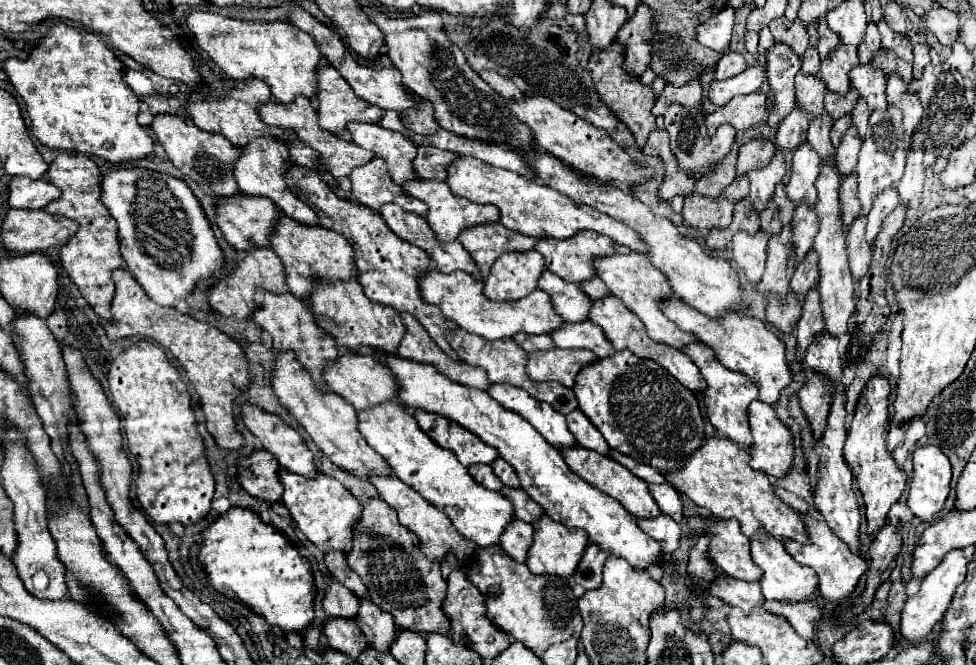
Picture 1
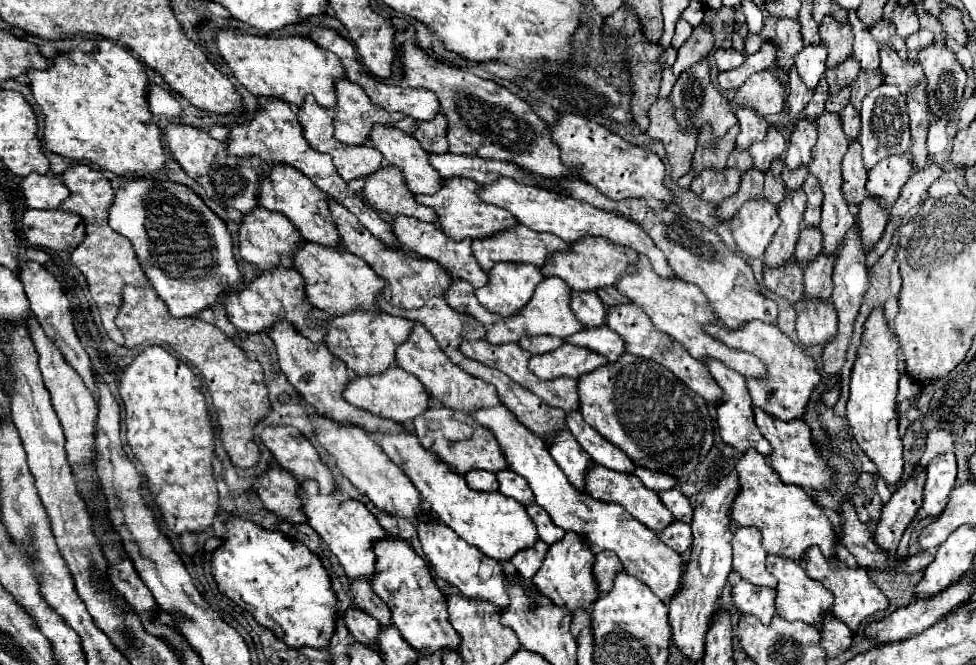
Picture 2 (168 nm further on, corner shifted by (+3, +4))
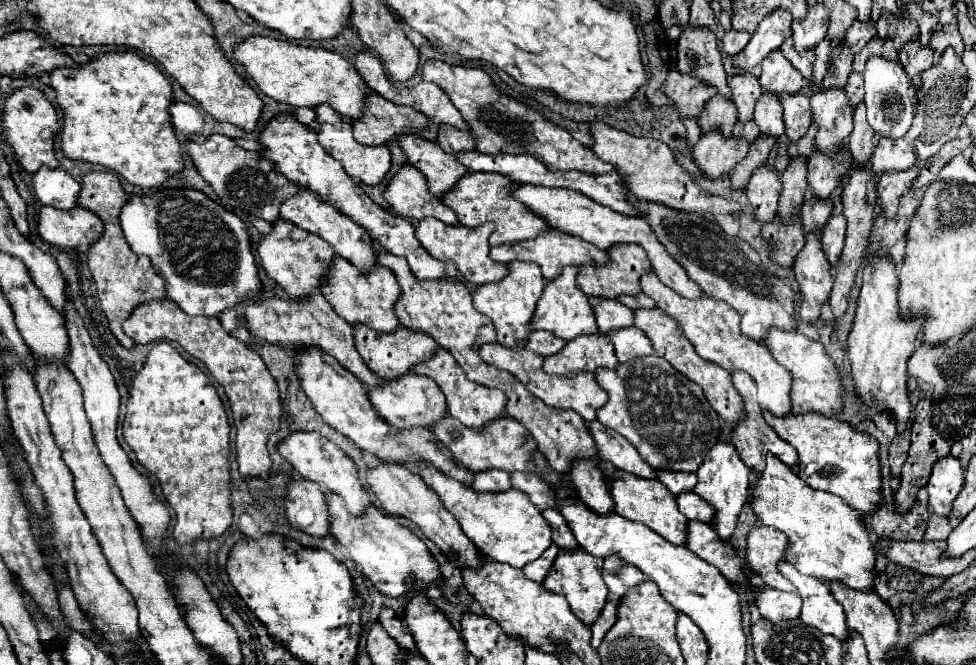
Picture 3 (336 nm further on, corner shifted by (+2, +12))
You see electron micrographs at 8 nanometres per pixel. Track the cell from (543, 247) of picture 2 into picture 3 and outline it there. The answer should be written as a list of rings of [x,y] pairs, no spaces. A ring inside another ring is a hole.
[[[547,230],[541,236],[533,240],[523,240],[521,244],[501,244],[491,248],[491,258],[501,264],[509,264],[515,260],[521,262],[535,262],[541,268],[541,274],[545,280],[555,280],[561,276],[561,270],[565,266],[603,266],[609,262],[609,252],[593,248],[593,244],[581,240],[579,236],[571,234],[561,234],[559,230]]]

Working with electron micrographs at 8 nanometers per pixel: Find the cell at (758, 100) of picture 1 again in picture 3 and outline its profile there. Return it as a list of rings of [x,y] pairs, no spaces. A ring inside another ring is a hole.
[[[781,50],[771,52],[763,62],[761,62],[761,88],[765,92],[773,92],[781,96],[783,92],[795,94],[805,88],[811,88],[813,82],[803,78],[799,70],[793,68],[793,64],[781,54]]]

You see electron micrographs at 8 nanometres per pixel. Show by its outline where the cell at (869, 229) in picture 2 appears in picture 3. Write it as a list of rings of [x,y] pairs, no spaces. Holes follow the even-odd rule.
[[[911,166],[909,170],[903,172],[883,172],[879,176],[879,188],[877,188],[879,210],[883,210],[889,218],[895,216],[899,198],[911,188],[917,176],[919,176],[919,166]]]

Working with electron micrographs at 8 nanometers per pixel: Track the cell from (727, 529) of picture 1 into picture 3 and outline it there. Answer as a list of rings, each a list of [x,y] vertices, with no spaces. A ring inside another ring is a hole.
[[[753,526],[747,538],[747,562],[761,576],[763,584],[781,592],[797,592],[795,586],[779,574],[777,564],[785,560],[789,540],[771,526]]]

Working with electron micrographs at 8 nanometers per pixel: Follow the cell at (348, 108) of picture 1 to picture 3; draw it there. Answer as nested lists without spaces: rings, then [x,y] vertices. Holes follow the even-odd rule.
[[[369,94],[365,100],[363,118],[351,124],[357,142],[367,146],[381,146],[389,144],[393,136],[427,128],[429,118],[409,106],[397,106],[377,94]]]

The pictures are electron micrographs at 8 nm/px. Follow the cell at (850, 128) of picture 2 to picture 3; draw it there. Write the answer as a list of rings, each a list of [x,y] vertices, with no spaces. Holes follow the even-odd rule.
[[[851,72],[849,74],[849,82],[847,82],[847,86],[845,86],[845,92],[847,92],[847,98],[849,98],[849,102],[851,102],[851,106],[853,104],[857,104],[857,102],[861,102],[863,100],[863,74],[857,74],[857,72]]]

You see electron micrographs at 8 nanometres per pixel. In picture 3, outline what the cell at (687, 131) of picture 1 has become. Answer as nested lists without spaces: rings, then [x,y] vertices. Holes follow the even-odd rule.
[[[687,24],[677,40],[677,50],[677,66],[681,68],[681,72],[701,76],[701,80],[713,84],[721,96],[731,98],[715,32],[703,26]]]

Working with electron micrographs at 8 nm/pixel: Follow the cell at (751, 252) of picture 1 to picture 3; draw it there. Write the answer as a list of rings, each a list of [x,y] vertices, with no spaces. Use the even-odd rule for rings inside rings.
[[[763,164],[753,172],[745,190],[751,206],[755,208],[757,220],[761,224],[773,220],[781,194],[781,174]]]

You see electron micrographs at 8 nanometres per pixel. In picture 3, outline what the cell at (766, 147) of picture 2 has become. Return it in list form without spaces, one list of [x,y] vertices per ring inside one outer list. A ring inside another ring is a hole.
[[[763,92],[755,106],[755,122],[761,128],[761,134],[781,136],[785,134],[785,126],[781,120],[781,102],[777,96]]]

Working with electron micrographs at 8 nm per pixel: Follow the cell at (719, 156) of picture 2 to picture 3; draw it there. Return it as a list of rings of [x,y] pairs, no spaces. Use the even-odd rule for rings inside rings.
[[[715,94],[705,108],[701,110],[701,116],[697,118],[699,126],[703,132],[709,130],[721,130],[725,136],[731,134],[735,122],[737,122],[737,108],[731,100],[727,100],[725,96]]]

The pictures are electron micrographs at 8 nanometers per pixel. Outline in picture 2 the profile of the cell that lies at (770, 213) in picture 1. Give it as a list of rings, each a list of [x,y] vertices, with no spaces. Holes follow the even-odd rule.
[[[774,160],[772,168],[764,174],[766,176],[764,200],[772,202],[774,206],[780,206],[780,202],[784,200],[784,184],[782,184],[780,172],[782,172],[782,160]]]

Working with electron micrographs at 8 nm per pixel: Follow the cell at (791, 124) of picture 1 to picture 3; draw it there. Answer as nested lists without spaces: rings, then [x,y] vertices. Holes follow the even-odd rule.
[[[787,38],[787,40],[783,42],[783,46],[781,46],[781,52],[783,52],[783,56],[787,56],[789,62],[793,62],[793,66],[795,66],[805,78],[811,78],[811,66],[813,66],[813,62],[815,62],[813,50],[805,50],[805,52],[801,54],[801,52],[797,52],[797,50],[793,48],[793,40]]]

